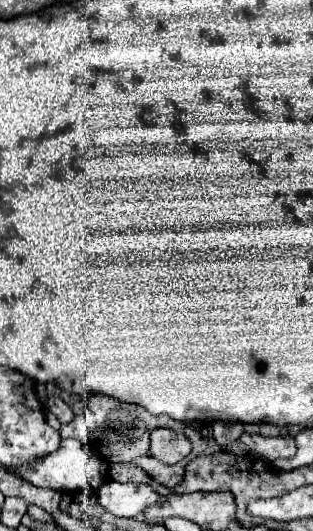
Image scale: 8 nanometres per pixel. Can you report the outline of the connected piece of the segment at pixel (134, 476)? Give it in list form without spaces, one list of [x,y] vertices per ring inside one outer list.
[[[110,464],[108,476],[118,482],[150,482],[144,472],[134,464]]]

